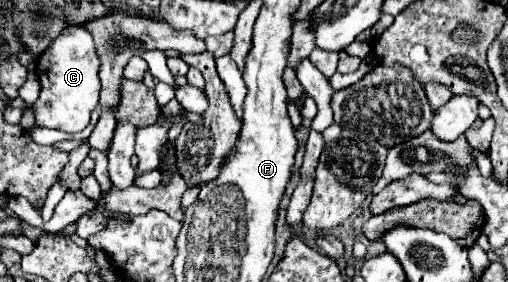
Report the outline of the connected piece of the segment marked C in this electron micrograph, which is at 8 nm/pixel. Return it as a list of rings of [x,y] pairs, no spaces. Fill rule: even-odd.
[[[67,27],[59,33],[37,59],[37,77],[41,81],[41,95],[33,105],[37,125],[59,129],[69,135],[81,133],[89,123],[91,111],[99,103],[99,67],[101,59],[97,57],[95,41],[87,29]]]

